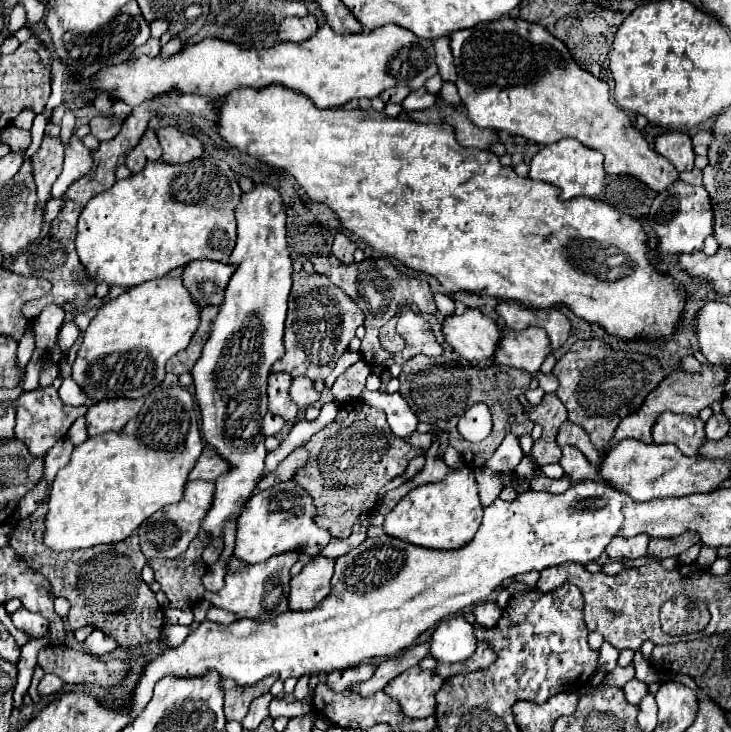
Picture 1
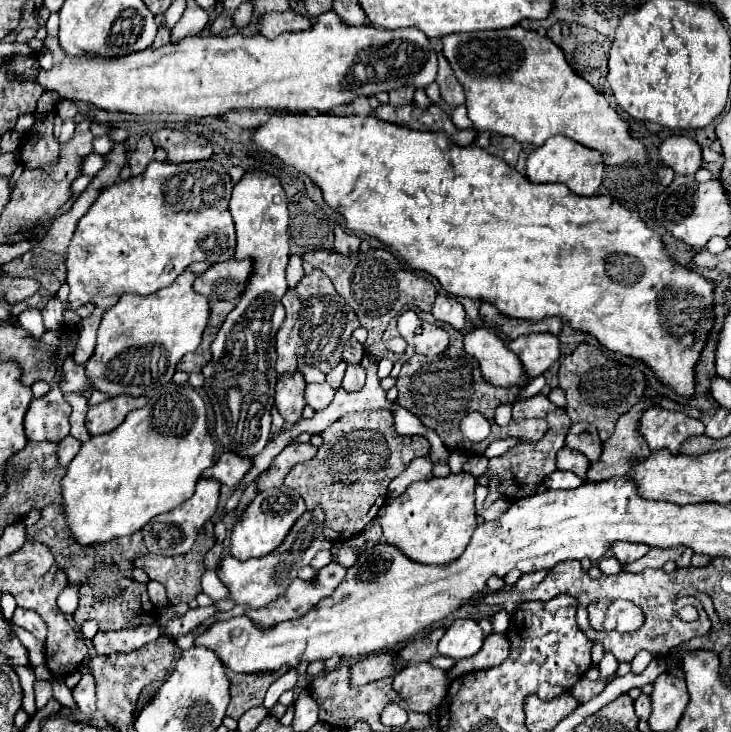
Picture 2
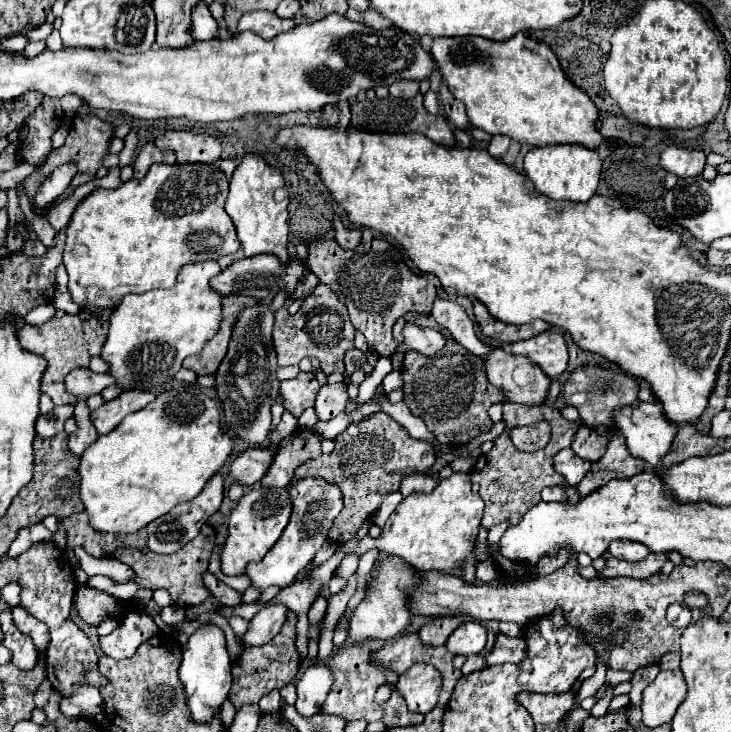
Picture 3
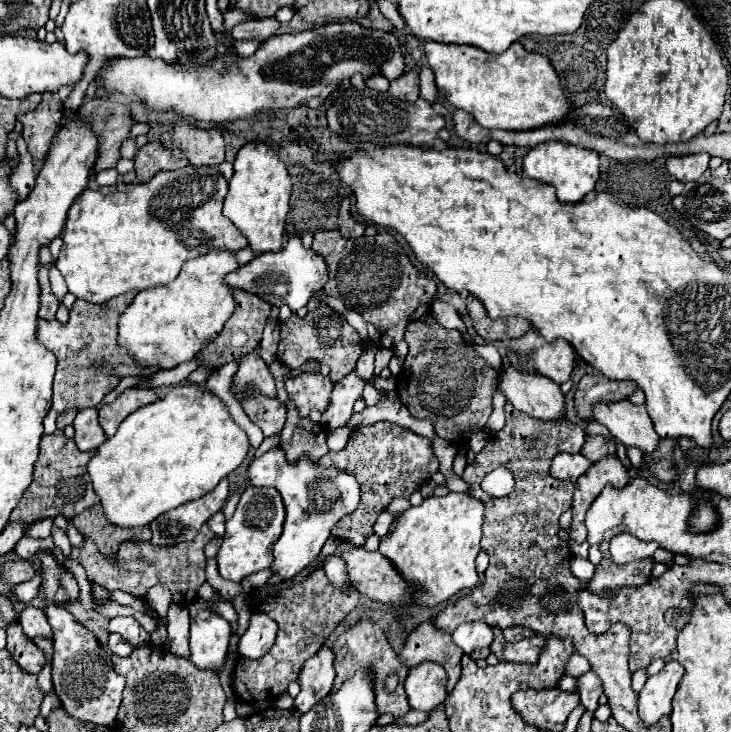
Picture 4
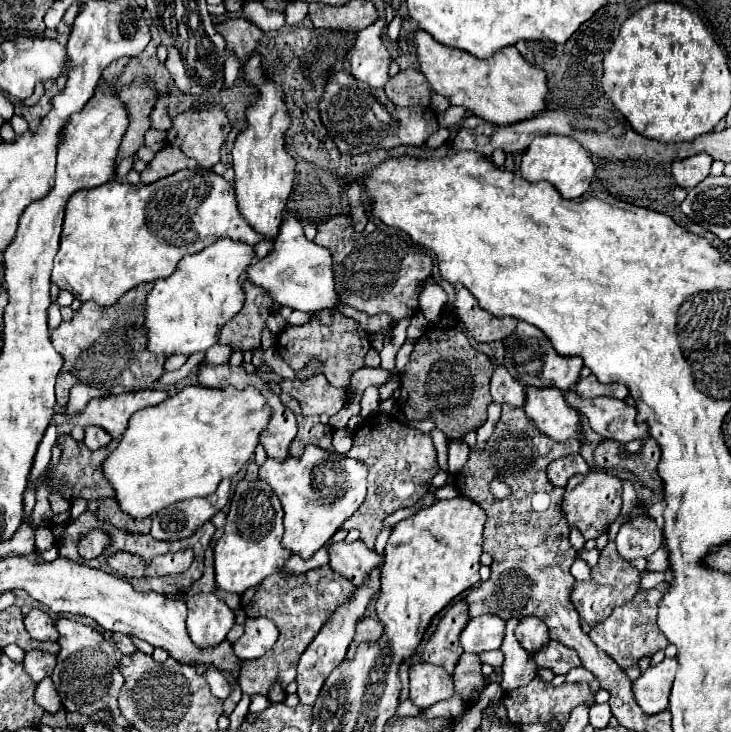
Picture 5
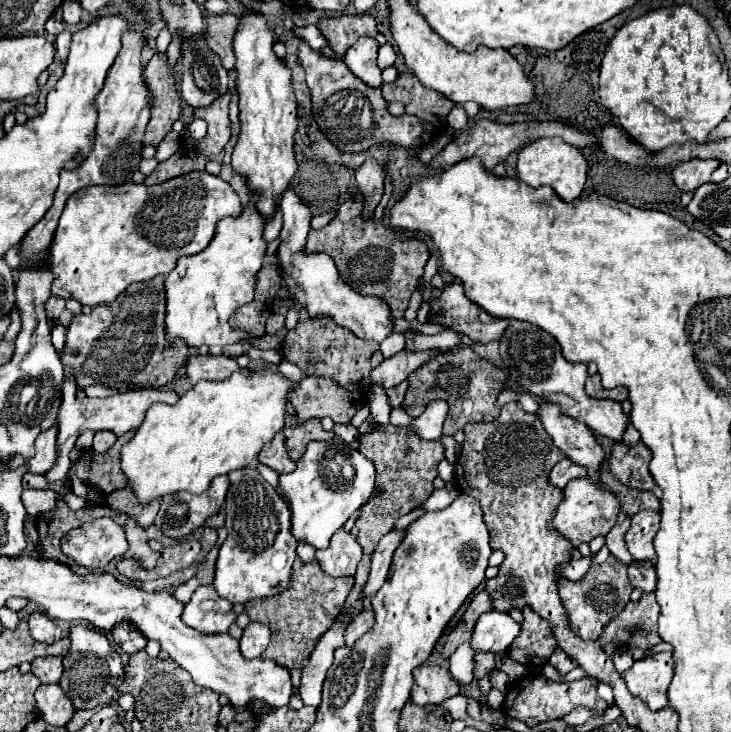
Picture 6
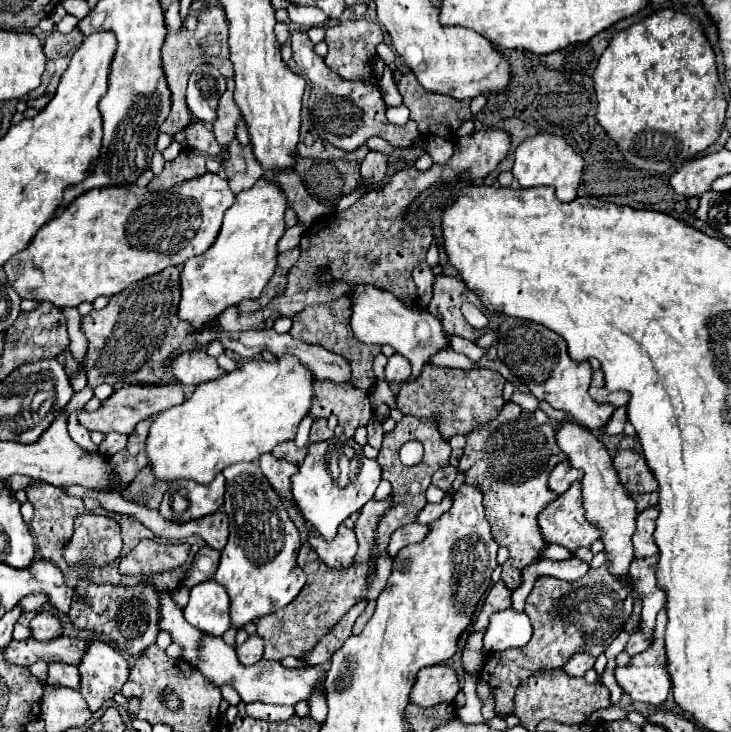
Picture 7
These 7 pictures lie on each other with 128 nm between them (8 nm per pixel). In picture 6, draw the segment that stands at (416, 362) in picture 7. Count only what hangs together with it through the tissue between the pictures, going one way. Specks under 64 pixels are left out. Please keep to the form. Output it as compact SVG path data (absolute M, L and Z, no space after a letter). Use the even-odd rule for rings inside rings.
M286 190L284 198L280 198L280 210L284 214L284 224L280 230L280 246L276 252L278 264L280 264L280 276L282 282L288 288L290 302L298 308L304 308L310 316L326 314L336 324L350 328L356 332L356 336L366 340L382 342L392 332L392 314L390 308L380 298L368 298L354 292L348 284L344 284L338 276L338 270L334 266L334 260L324 252L306 252L306 236L310 230L310 208L300 202L300 198ZM405 380L394 388L386 389L391 408L398 408L402 405L408 386L408 381Z

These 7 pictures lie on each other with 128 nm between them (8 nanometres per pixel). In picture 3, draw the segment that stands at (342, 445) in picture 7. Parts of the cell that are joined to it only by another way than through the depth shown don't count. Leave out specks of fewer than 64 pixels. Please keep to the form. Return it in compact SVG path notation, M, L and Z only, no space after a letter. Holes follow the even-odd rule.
M248 448L232 460L228 474L234 478L234 482L250 486L264 476L270 464L272 464L272 454L266 448ZM304 478L304 480L292 480L288 486L288 492L292 492L292 520L288 522L288 528L280 536L280 540L272 546L272 550L260 560L260 562L250 562L246 566L244 576L250 580L252 588L258 588L260 592L266 590L268 586L278 586L286 588L294 582L296 574L304 570L314 554L322 548L326 542L326 534L334 522L334 518L342 510L342 494L334 484L328 484L326 480L320 478Z

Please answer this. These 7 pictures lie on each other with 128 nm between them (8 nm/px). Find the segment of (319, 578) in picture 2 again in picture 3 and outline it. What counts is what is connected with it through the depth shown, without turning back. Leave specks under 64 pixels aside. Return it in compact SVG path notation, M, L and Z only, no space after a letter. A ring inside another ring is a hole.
M346 556L346 558L340 562L340 566L336 568L334 576L348 580L348 578L356 572L356 568L358 568L358 556ZM266 604L250 620L250 628L244 636L244 640L248 640L248 646L264 646L266 642L270 642L286 622L286 614L288 608L284 604Z

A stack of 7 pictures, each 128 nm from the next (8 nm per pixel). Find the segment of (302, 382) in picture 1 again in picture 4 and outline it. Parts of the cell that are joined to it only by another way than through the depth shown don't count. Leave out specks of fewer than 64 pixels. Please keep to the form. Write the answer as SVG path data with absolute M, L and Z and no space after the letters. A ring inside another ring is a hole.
M350 372L348 376L344 376L344 380L334 384L330 394L330 404L322 412L322 420L320 420L326 432L332 432L348 422L348 418L352 416L352 404L358 396L362 396L364 384L366 380L358 378L354 372Z

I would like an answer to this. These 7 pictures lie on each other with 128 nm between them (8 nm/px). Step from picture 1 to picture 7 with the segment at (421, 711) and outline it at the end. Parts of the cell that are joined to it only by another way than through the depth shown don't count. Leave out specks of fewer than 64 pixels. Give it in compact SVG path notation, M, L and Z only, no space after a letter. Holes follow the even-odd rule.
M442 664L426 666L416 676L416 684L410 692L410 702L428 708L440 702L452 702L458 692L460 692L460 684L452 668Z

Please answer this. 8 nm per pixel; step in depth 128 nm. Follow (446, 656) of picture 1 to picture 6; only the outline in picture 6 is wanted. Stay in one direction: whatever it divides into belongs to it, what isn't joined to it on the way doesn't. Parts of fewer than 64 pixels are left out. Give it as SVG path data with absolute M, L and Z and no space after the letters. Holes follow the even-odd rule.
M492 610L478 618L470 638L470 646L474 652L508 650L518 632L520 626L508 614Z

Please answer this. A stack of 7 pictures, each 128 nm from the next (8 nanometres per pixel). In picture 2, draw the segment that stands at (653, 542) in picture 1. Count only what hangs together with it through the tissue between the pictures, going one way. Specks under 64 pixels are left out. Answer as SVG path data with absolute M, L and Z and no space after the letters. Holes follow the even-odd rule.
M676 546L676 548L650 548L650 552L644 558L640 558L640 560L636 560L632 564L626 564L624 570L626 572L642 572L644 568L662 568L664 562L676 560L684 550L686 550L686 546Z

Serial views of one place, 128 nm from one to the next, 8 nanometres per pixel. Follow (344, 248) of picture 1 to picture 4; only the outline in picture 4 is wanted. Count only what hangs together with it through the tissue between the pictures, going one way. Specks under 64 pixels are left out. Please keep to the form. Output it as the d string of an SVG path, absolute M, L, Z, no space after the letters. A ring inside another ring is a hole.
M346 198L346 200L340 204L338 210L338 226L340 226L338 230L340 230L340 234L342 234L344 238L358 238L358 236L364 234L366 224L360 222L360 220L356 220L350 210L352 210L352 206L350 206L350 200Z

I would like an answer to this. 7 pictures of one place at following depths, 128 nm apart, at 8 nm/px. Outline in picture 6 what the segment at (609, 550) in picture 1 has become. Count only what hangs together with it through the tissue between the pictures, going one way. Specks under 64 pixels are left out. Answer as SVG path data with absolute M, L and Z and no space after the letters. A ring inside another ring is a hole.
M642 510L632 516L632 526L626 532L624 542L636 562L656 558L652 542L658 532L658 522L660 522L660 514L654 510Z

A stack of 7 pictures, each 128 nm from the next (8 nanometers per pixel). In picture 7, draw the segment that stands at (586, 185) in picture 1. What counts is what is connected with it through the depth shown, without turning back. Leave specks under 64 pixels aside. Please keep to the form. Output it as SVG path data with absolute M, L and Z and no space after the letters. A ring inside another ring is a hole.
M536 134L534 138L524 140L516 152L514 152L514 180L518 182L520 188L532 188L532 186L554 186L556 196L562 202L570 202L578 194L580 178L582 178L582 168L584 168L584 158L574 152L570 144L566 144L564 138L552 136L552 134Z

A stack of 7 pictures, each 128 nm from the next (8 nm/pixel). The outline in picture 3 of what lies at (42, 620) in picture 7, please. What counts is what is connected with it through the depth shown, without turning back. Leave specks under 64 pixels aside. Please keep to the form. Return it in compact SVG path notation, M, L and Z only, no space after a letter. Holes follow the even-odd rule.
M14 606L14 608L12 608L12 618L14 618L16 628L18 628L22 634L30 636L32 642L34 642L34 646L36 646L38 650L46 650L48 640L50 640L50 634L48 634L48 626L46 626L44 622L40 622L40 620L34 618L32 614L28 614L22 606Z

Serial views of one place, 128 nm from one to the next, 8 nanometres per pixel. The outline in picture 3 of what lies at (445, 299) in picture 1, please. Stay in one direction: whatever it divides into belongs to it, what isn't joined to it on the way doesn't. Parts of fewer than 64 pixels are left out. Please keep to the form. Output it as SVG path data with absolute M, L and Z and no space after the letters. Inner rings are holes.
M438 298L438 300L434 302L432 316L434 316L434 320L436 320L440 326L448 328L450 334L454 336L454 340L456 340L458 344L462 344L466 350L470 350L472 354L476 354L476 356L480 356L480 358L484 358L484 356L488 354L488 346L482 344L482 342L476 338L476 334L474 334L474 324L472 324L472 320L468 318L466 310L464 310L460 304Z

